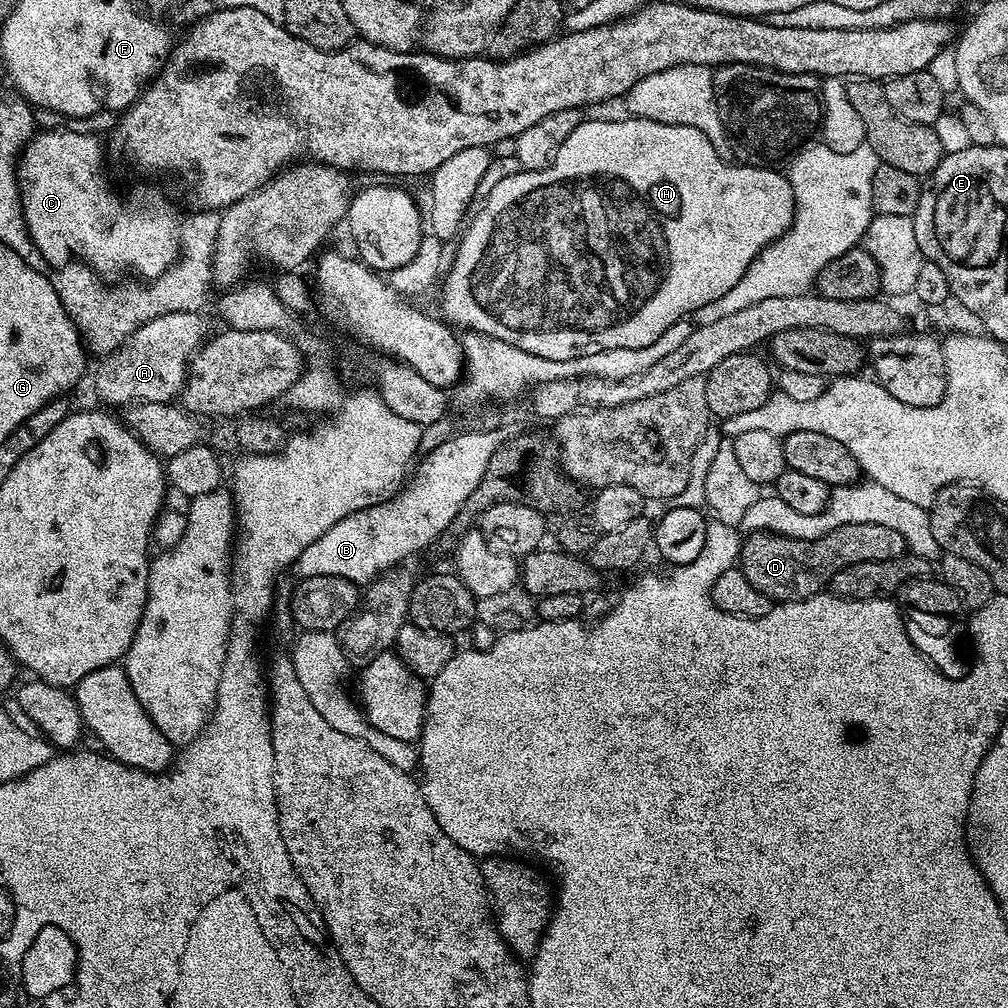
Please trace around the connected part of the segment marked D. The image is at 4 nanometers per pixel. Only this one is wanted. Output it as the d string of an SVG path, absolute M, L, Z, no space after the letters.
M857 519L853 524L837 523L836 528L830 530L830 534L813 540L795 540L785 536L773 536L766 532L749 535L739 549L738 567L746 574L750 586L754 586L754 590L766 594L773 601L783 602L805 600L811 596L817 596L819 592L825 591L831 585L834 574L838 574L838 570L842 570L846 566L854 566L858 562L882 562L903 556L905 552L906 545L902 534L898 534L898 530L878 526L878 522L862 522Z

